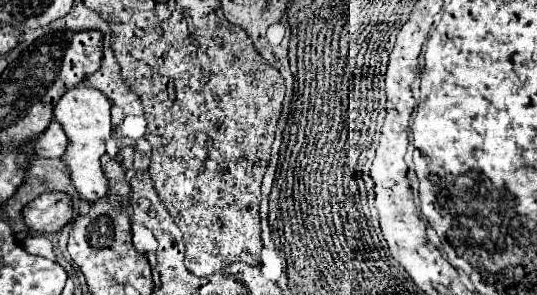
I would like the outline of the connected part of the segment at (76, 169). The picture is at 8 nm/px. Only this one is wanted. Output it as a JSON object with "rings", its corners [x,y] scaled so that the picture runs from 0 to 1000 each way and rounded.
{"rings":[[[147,285],[125,305],[102,359],[102,407],[117,427],[128,475],[114,549],[128,569],[128,597],[143,651],[166,685],[184,678],[199,658],[199,603],[188,576],[188,529],[196,522],[196,481],[207,461],[203,373],[207,346],[199,339],[199,325],[162,285]]]}

